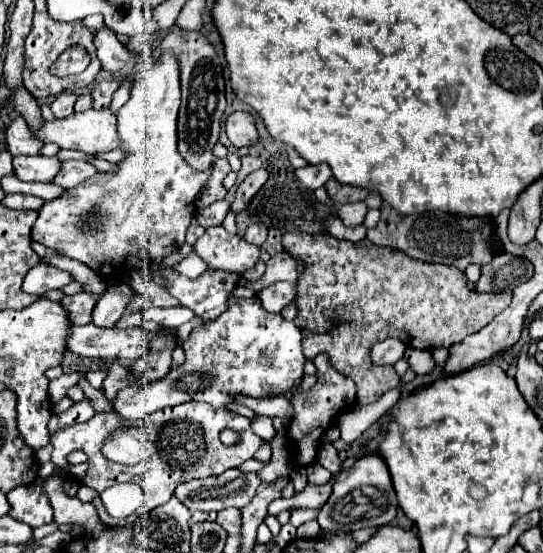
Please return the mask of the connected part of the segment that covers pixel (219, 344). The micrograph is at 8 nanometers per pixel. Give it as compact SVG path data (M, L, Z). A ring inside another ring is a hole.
M231 296L227 306L227 312L223 312L219 320L205 320L201 326L193 328L189 340L181 346L185 350L185 362L181 366L175 366L167 376L149 382L143 389L136 385L123 388L113 402L113 410L129 422L141 420L159 408L191 400L207 402L215 408L227 408L229 404L235 404L237 392L255 398L283 396L291 392L305 376L307 358L301 348L301 330L281 314L269 314L263 310L257 296Z

